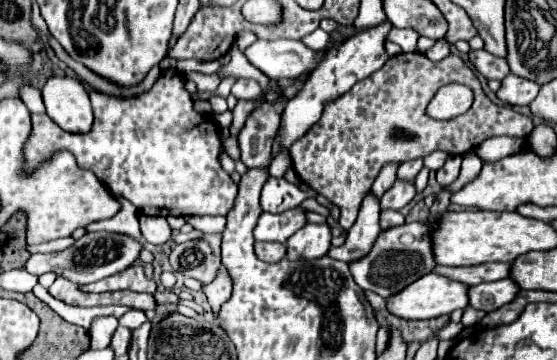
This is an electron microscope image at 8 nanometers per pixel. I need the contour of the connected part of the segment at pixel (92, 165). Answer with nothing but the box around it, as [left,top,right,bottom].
[24,71,238,215]

